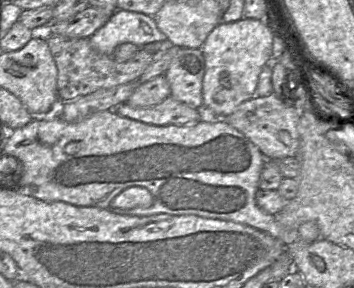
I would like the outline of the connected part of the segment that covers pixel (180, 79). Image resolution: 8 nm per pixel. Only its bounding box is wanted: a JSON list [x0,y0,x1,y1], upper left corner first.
[164,48,205,109]

